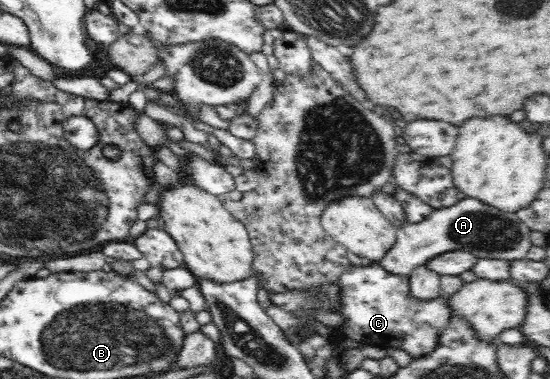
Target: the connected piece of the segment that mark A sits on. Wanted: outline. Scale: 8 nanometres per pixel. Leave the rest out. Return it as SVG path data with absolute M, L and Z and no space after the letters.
M466 197L448 208L433 209L433 212L426 219L417 224L403 223L399 226L396 232L395 244L387 251L387 254L380 262L391 273L410 275L415 267L450 250L471 251L477 257L523 259L526 250L533 245L529 236L530 232L530 228L527 228L527 225L519 220L515 211L504 211L477 198Z

